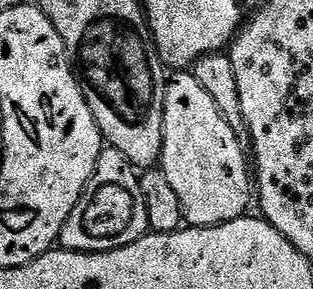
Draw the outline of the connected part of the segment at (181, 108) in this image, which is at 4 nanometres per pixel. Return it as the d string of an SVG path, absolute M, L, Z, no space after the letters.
M191 73L177 75L180 76L167 84L164 93L164 144L159 166L166 173L166 181L170 181L170 189L174 189L178 201L182 201L184 223L189 227L217 227L245 218L249 214L248 206L254 203L254 175L245 144L244 147L240 144L241 136L230 129L230 123L222 117L218 105L214 105L214 97L198 85L196 78Z

